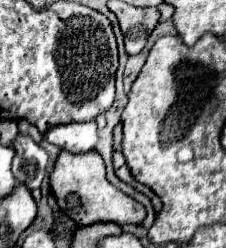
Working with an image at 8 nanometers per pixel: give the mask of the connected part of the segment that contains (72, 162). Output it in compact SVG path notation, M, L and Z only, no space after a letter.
M61 151L51 171L49 183L61 211L67 213L77 225L91 225L97 221L111 221L117 225L125 225L125 223L139 225L145 219L145 207L137 203L133 197L125 195L123 191L117 191L117 187L113 187L107 181L105 163L101 155L97 155L97 151L77 153L77 155L69 151Z

